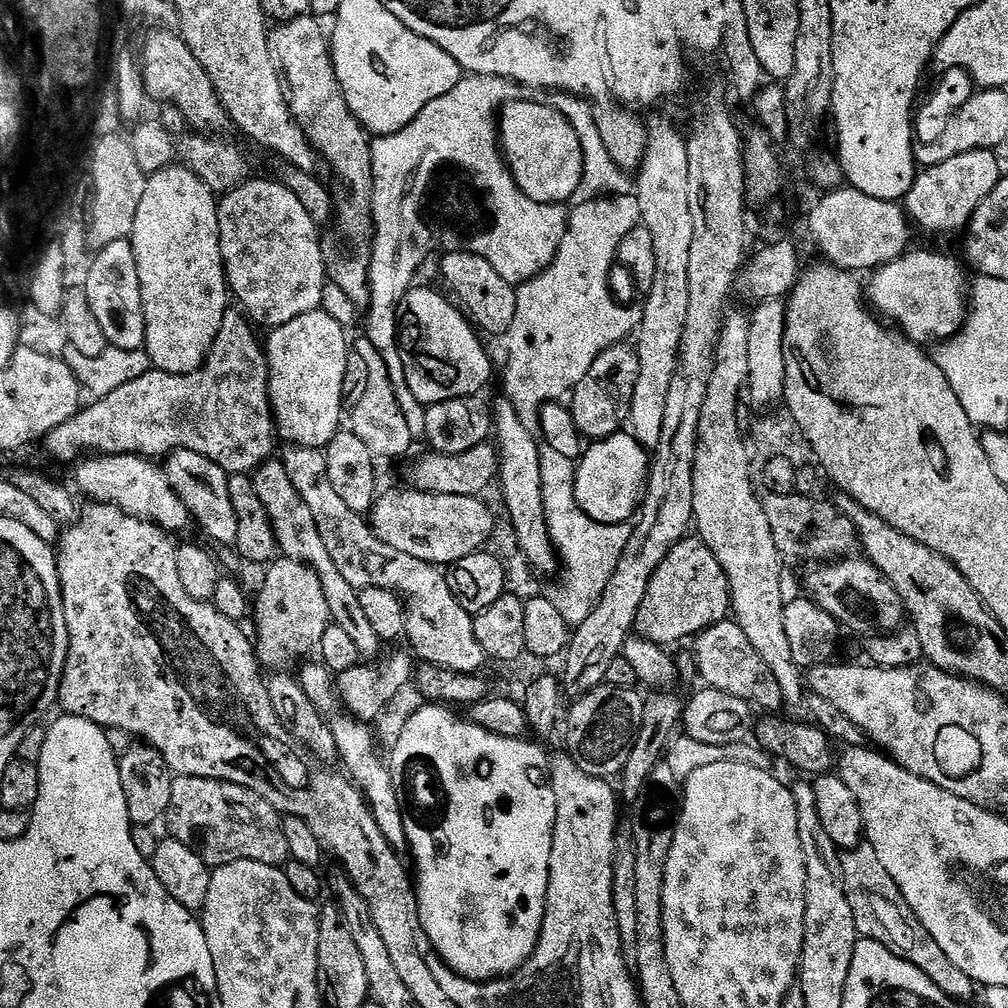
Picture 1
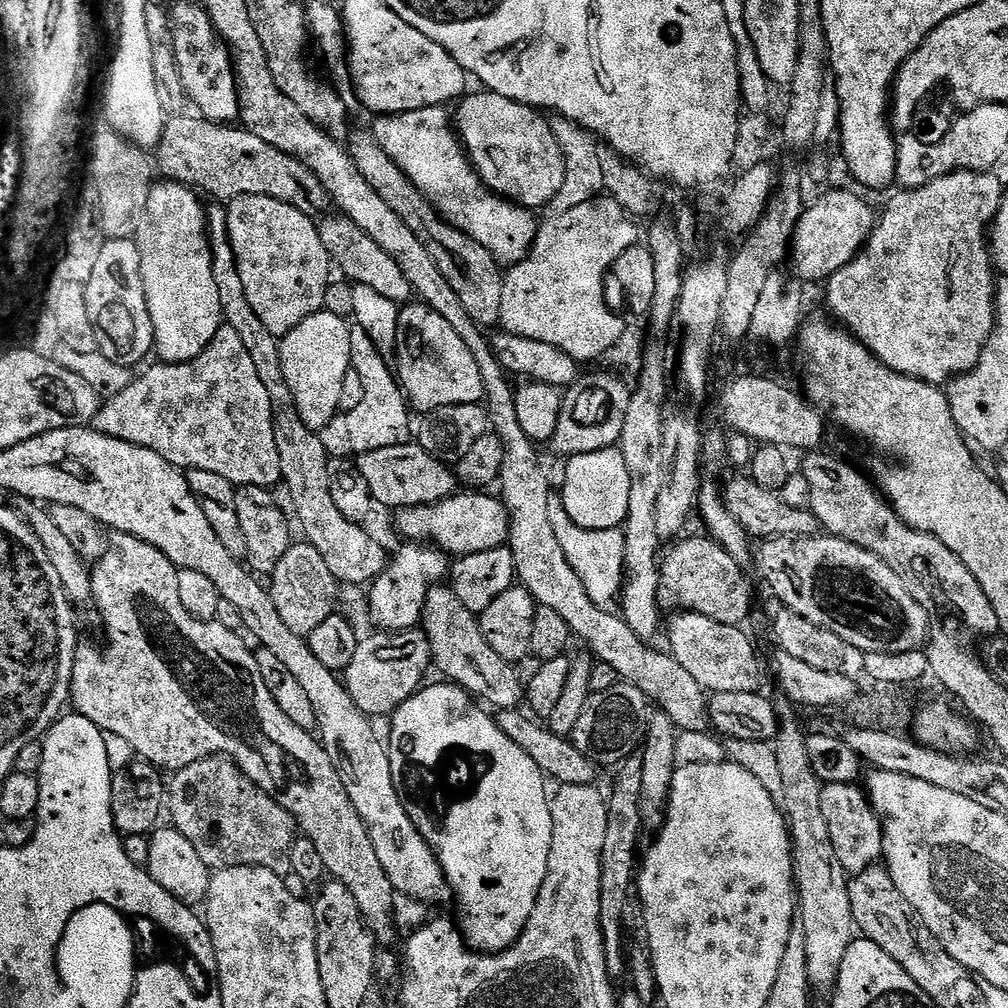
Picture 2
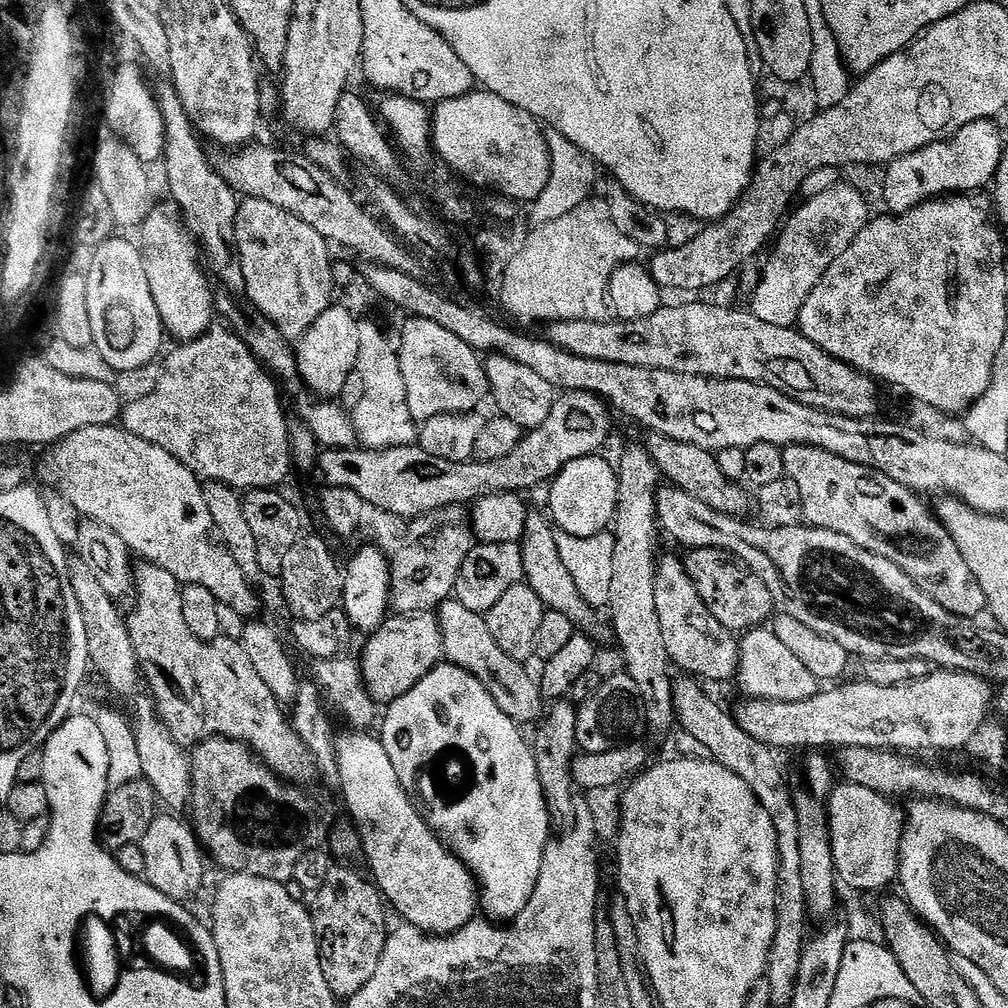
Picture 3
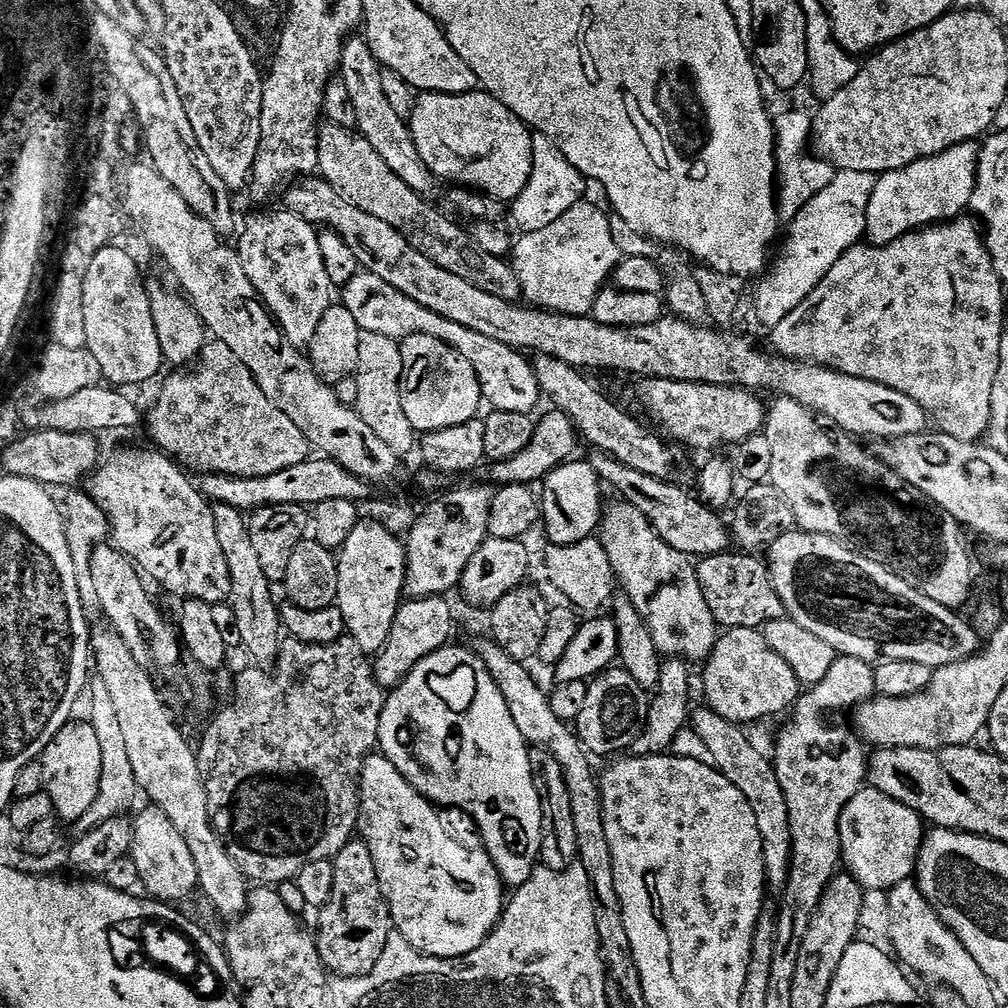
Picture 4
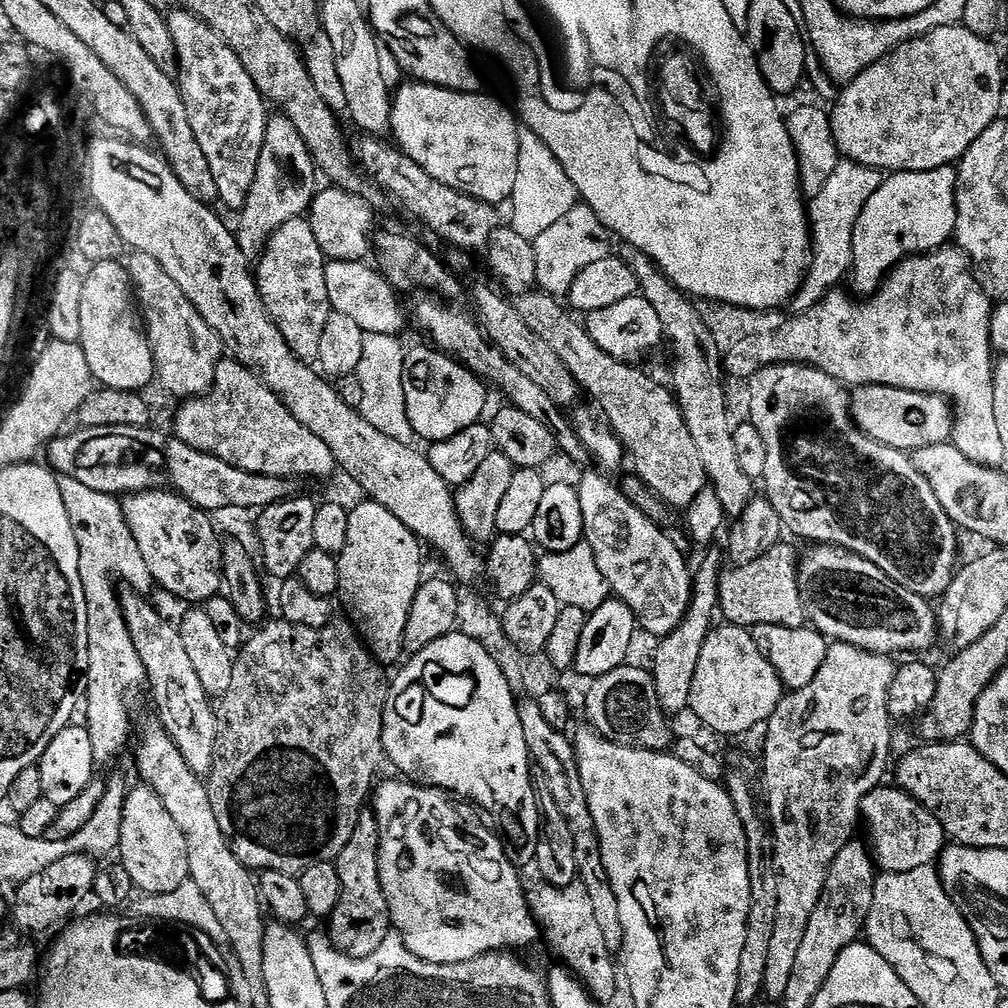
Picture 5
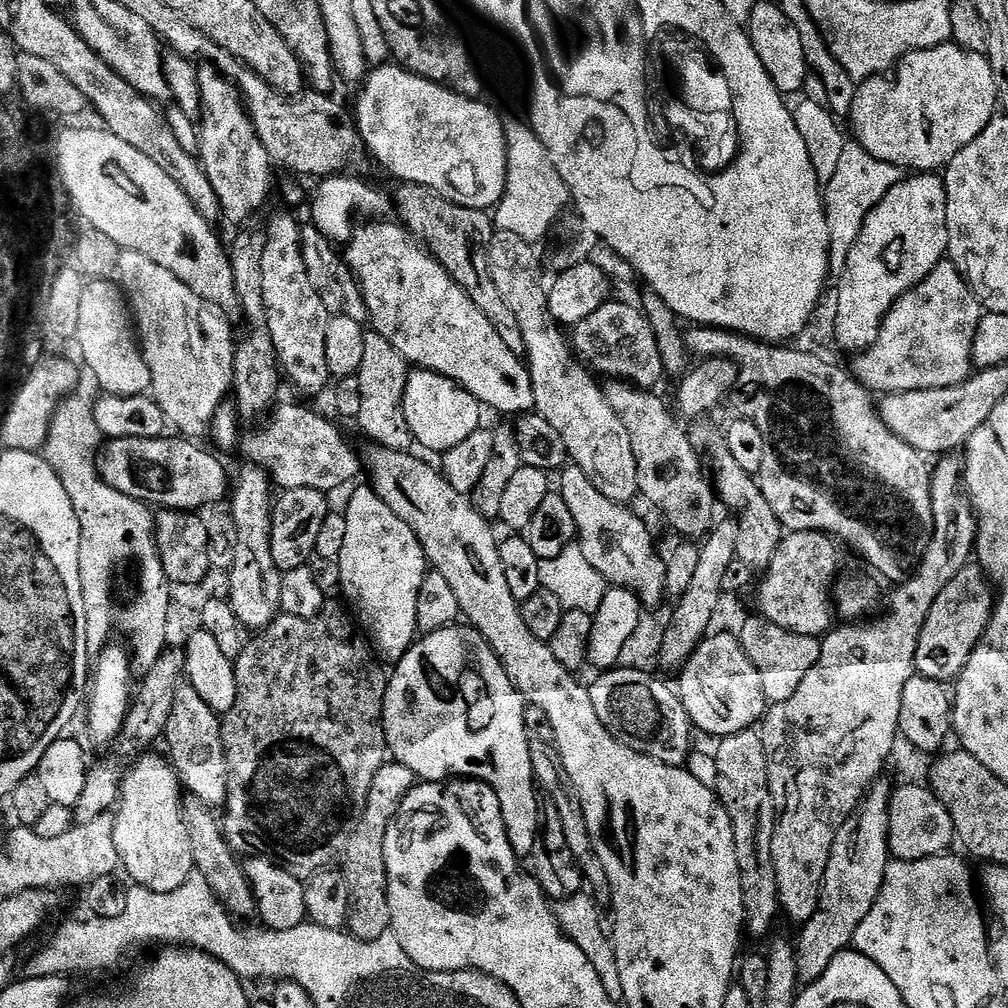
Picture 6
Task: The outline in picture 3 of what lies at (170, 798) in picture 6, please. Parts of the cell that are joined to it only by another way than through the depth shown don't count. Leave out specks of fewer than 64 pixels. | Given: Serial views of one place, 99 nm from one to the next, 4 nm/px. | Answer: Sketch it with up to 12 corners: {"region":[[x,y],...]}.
{"region":[[157,815],[140,840],[143,879],[188,902],[205,853],[179,815]]}

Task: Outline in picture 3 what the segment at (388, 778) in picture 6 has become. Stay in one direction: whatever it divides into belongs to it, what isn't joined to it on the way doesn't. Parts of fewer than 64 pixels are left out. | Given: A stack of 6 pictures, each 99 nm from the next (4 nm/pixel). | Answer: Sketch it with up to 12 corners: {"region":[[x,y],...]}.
{"region":[[340,862],[310,904],[340,1002],[374,978],[386,901]]}

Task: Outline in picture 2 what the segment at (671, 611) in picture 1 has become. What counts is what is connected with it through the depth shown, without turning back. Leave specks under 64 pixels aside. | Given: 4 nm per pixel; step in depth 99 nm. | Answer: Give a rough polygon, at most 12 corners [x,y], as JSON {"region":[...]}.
{"region":[[707,534],[660,564],[660,607],[743,625],[745,567]]}

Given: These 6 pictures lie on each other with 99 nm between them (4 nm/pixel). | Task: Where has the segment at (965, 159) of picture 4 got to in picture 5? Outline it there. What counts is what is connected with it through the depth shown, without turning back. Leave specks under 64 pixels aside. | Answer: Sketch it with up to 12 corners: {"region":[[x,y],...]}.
{"region":[[893,172],[858,214],[850,281],[873,296],[955,237],[956,173]]}

